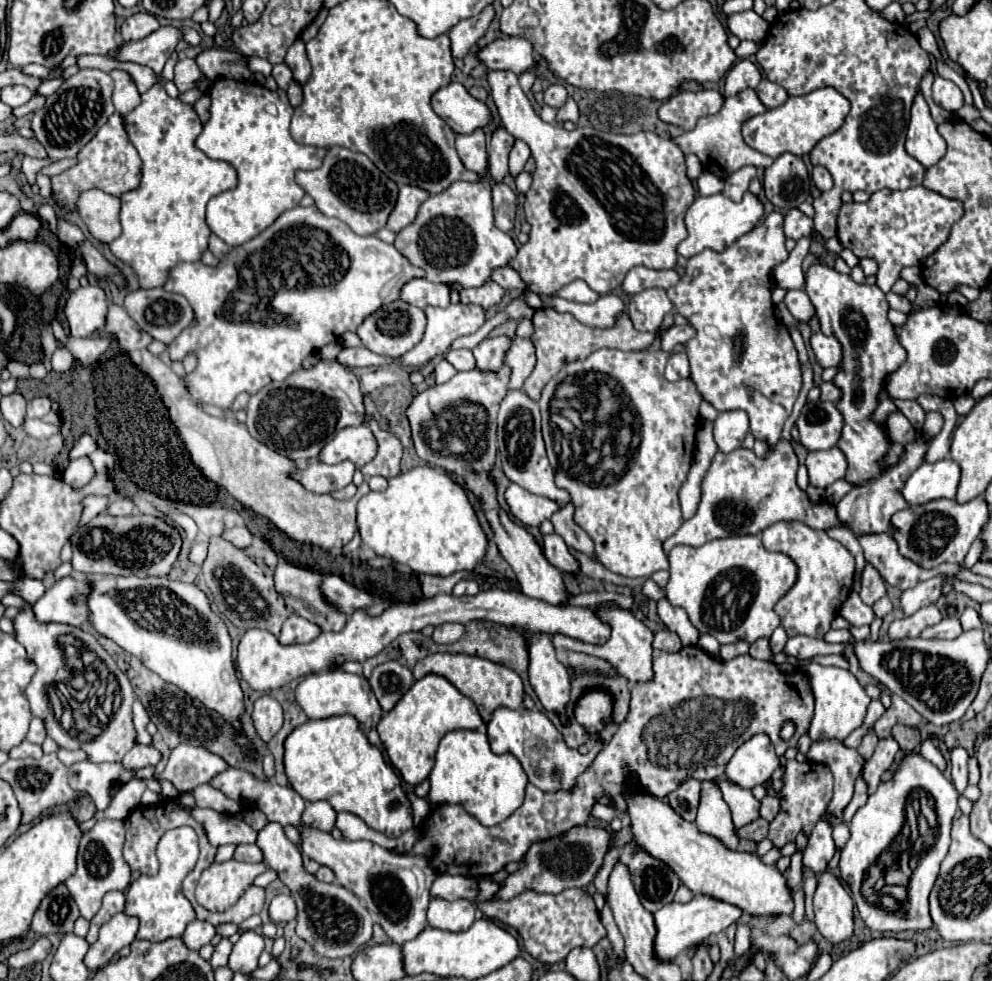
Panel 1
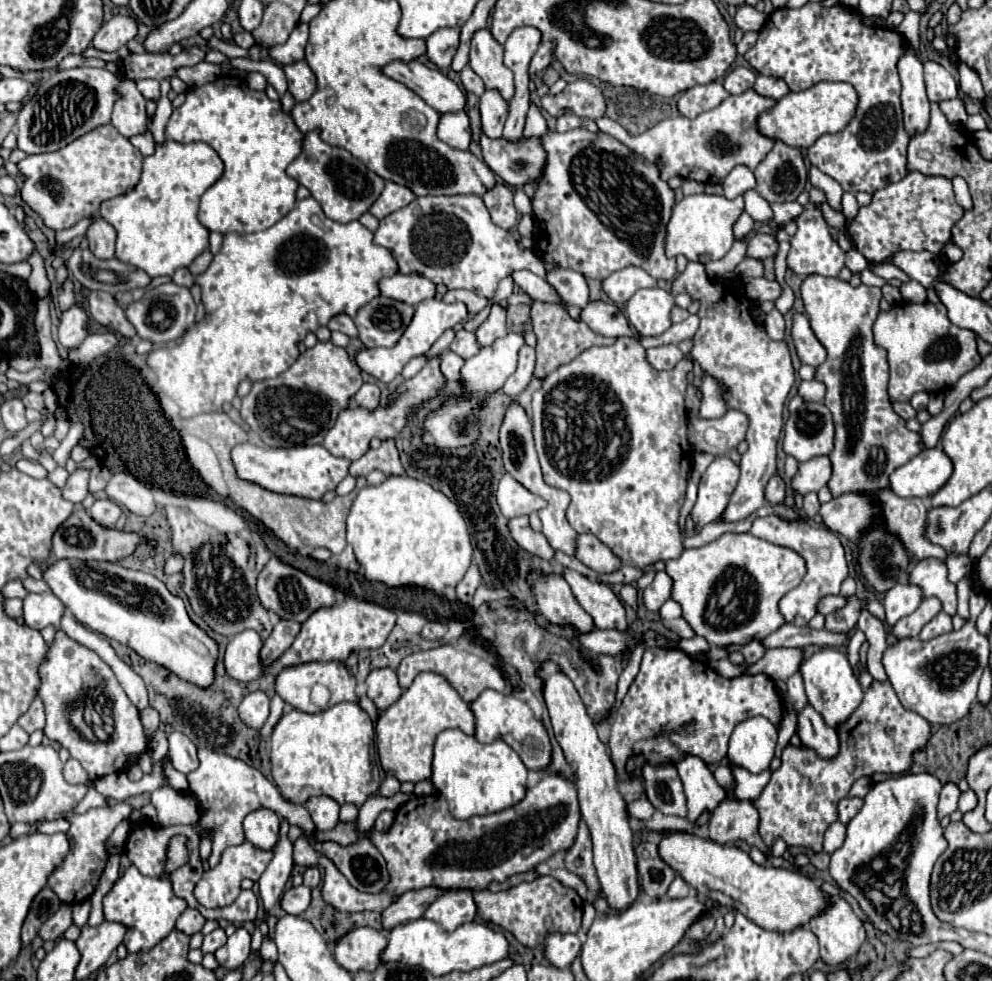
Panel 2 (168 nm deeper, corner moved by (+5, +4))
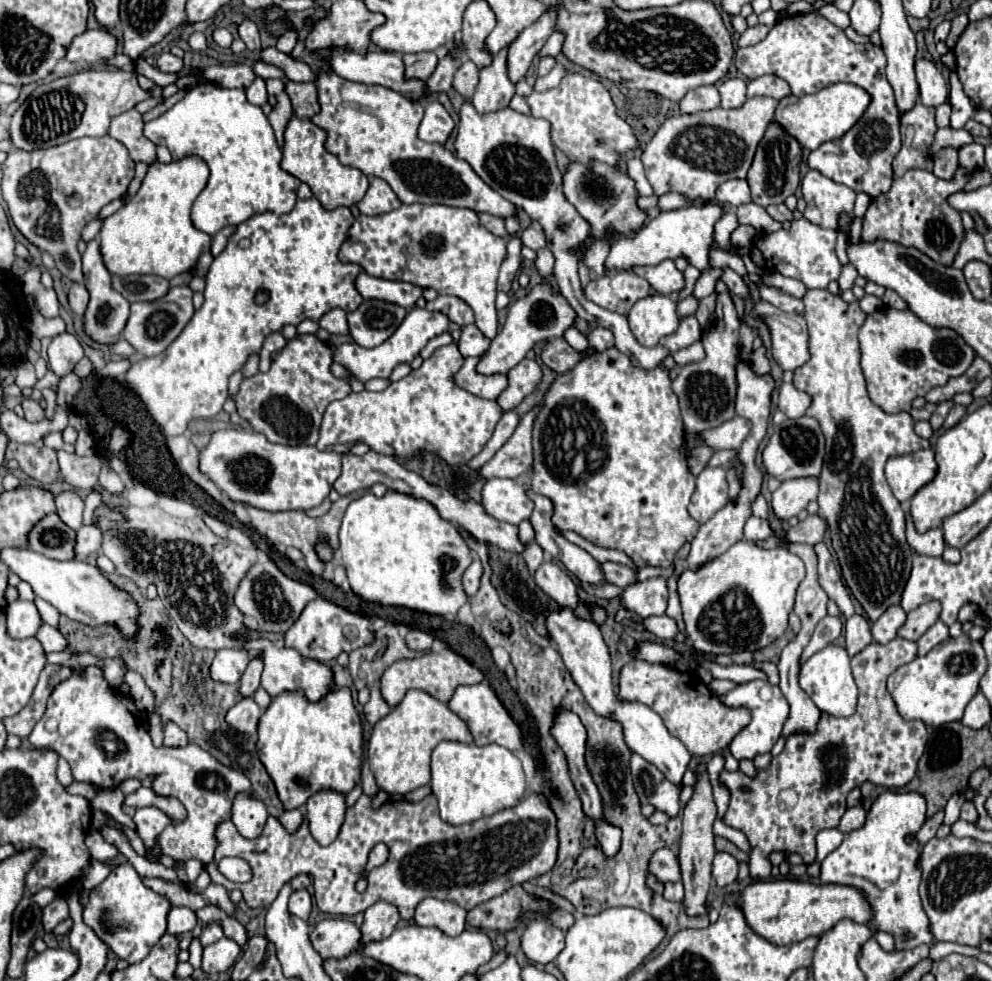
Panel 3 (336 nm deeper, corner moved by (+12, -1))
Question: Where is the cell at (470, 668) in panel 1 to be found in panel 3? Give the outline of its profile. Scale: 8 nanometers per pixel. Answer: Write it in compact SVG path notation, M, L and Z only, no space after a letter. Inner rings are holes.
M444 648L442 652L426 652L424 656L418 656L418 658L412 658L412 660L398 660L398 662L394 662L384 672L384 676L380 680L380 690L382 690L382 696L384 696L384 700L388 702L390 708L400 704L404 694L408 690L412 690L412 688L426 690L428 694L432 694L440 702L448 704L448 700L452 698L452 692L456 692L456 688L460 684L470 686L470 684L480 684L480 682L484 682L484 674L476 666L472 666L466 658L462 658L454 650Z

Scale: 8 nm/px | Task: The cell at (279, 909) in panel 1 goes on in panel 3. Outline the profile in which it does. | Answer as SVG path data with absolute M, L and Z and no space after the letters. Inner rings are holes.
M296 890L296 892L292 892L290 902L288 902L288 910L290 910L294 916L298 916L298 918L302 918L302 920L308 920L310 908L312 908L312 900L310 900L310 894L308 894L306 890Z

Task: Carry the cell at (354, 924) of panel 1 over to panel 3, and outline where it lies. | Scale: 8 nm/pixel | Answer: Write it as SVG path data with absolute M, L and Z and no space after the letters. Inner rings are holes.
M238 794L232 806L232 820L244 838L254 840L256 836L260 836L264 828L268 812L258 798L250 798L248 794Z

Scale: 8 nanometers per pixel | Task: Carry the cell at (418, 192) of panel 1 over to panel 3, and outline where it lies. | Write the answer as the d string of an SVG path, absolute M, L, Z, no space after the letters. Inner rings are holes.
M380 178L370 180L370 188L368 188L366 196L358 202L358 210L366 216L378 216L378 214L384 214L384 212L392 212L400 206L402 206L402 202L398 200L398 196Z

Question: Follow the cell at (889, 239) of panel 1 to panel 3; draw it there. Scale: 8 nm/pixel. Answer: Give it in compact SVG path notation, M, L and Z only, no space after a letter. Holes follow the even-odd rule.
M958 168L954 180L936 178L926 170L908 170L902 178L896 178L886 194L872 200L862 222L862 240L888 240L902 246L914 246L938 264L950 266L964 238L964 226L958 210L948 204L948 196L960 192L968 182L970 172Z

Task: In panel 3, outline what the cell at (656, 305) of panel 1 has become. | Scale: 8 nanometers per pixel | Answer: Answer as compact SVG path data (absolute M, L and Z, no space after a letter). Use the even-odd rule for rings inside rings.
M664 294L646 296L628 312L630 330L642 346L656 346L662 336L668 336L678 328L678 322L676 302Z

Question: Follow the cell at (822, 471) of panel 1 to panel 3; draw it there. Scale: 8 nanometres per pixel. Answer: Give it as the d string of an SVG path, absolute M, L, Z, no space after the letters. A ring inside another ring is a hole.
M806 476L800 480L784 480L782 486L772 494L772 510L780 520L796 516L818 496L818 478Z

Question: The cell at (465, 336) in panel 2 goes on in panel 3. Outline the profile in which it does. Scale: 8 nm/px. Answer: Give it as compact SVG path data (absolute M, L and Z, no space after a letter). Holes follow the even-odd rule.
M474 324L462 328L460 340L458 340L458 348L460 348L460 354L464 358L468 358L468 356L482 356L488 346L490 346L490 340L484 338Z

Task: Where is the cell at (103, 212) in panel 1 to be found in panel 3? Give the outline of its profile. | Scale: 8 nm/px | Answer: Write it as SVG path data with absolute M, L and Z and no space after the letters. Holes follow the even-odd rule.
M98 240L88 242L88 248L82 254L82 270L84 270L84 278L86 278L84 286L90 290L90 304L88 304L86 318L84 318L84 330L94 340L98 340L102 344L112 344L120 338L120 332L126 326L126 320L128 320L128 314L130 314L130 310L128 310L130 302L126 298L122 298L122 294L116 294L110 288L110 272L104 266Z

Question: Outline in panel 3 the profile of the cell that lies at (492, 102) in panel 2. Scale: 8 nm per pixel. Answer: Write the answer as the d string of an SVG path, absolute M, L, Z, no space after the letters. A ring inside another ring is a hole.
M506 50L494 54L494 62L480 70L480 84L472 96L472 104L476 112L488 114L498 112L500 108L508 108L510 98L514 96L514 84L506 72Z

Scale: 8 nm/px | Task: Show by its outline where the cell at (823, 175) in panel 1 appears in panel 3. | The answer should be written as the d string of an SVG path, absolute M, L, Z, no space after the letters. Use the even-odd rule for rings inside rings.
M810 170L802 178L802 196L808 204L804 216L822 228L836 230L836 216L840 212L852 214L856 192L848 186L836 184L816 170Z

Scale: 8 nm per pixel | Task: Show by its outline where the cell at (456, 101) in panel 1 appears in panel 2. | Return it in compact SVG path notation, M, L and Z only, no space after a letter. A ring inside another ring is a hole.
M391 61L381 69L387 77L403 83L411 91L415 91L427 105L443 111L461 111L465 107L463 91L449 81L447 75L435 71L421 61Z

